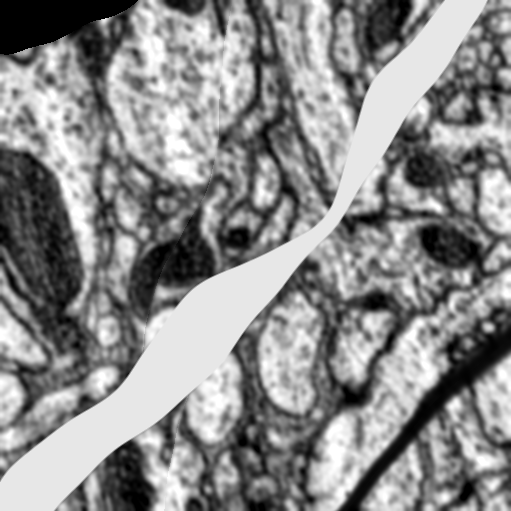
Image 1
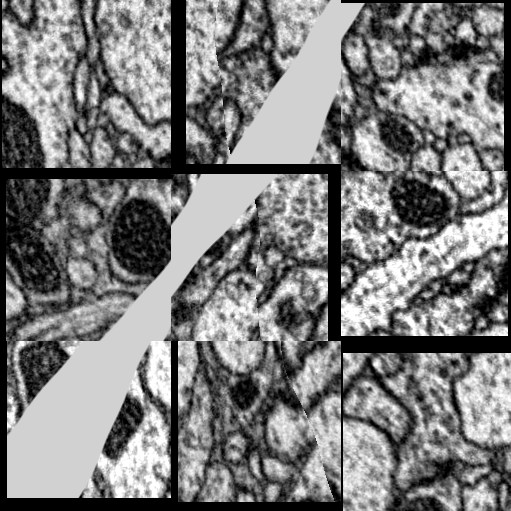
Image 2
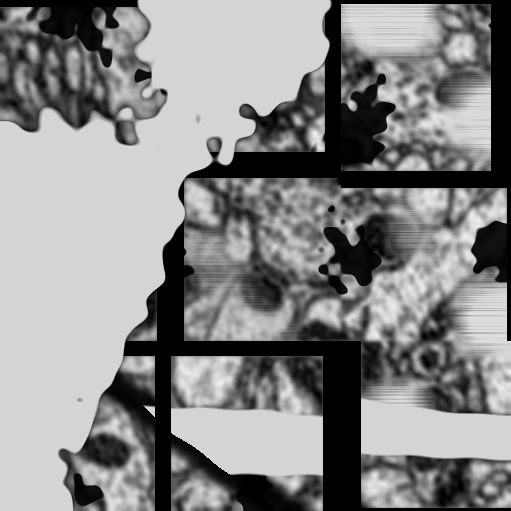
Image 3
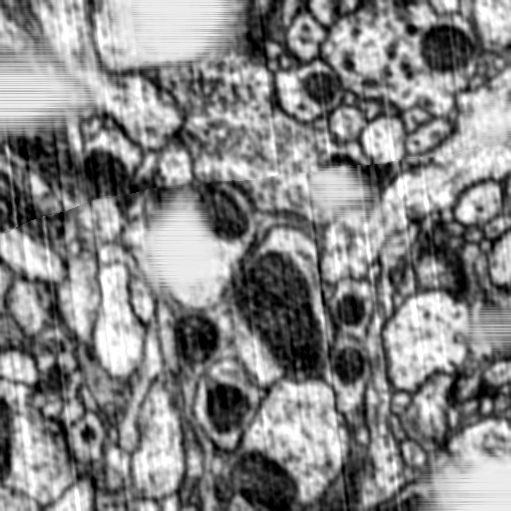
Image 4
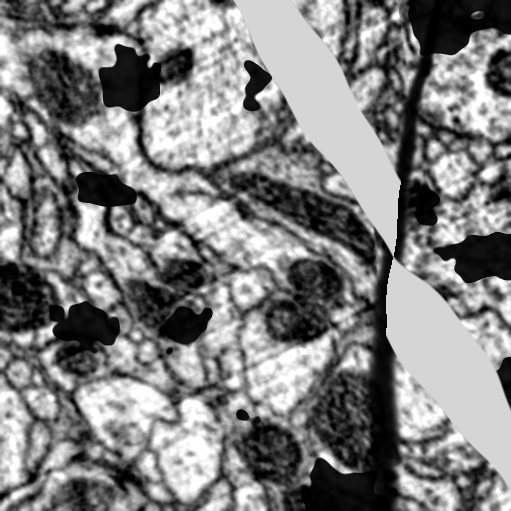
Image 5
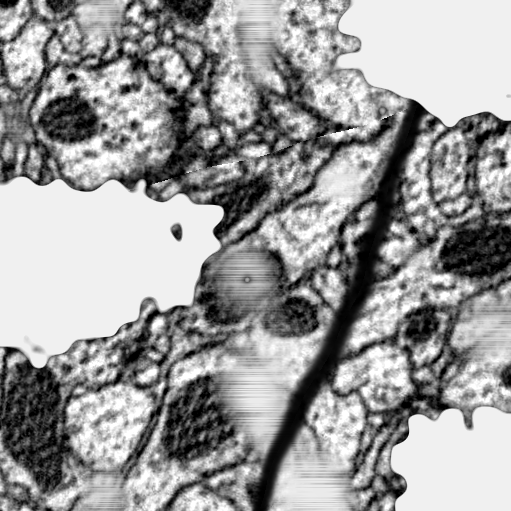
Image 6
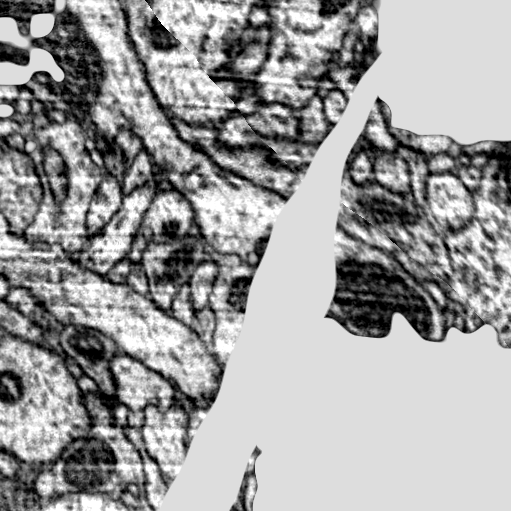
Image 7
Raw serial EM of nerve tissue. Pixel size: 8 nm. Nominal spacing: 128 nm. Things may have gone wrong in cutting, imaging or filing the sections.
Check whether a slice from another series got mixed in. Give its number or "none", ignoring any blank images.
none

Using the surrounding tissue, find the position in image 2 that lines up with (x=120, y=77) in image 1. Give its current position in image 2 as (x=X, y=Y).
(x=106, y=12)

